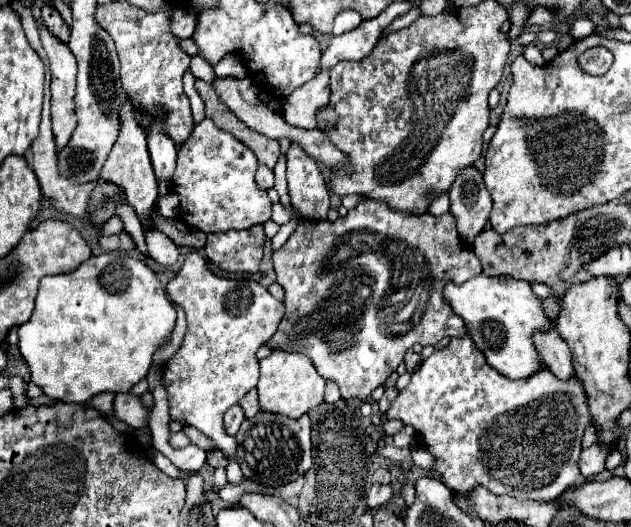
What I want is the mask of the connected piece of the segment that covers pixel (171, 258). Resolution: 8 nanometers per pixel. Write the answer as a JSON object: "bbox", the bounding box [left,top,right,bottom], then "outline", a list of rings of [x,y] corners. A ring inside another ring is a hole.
{"bbox":[144,228,180,266],"outline":[[[150,228],[150,230],[144,230],[146,234],[146,244],[148,244],[148,252],[150,256],[158,262],[158,264],[164,264],[164,266],[172,266],[178,256],[180,256],[180,248],[162,232]]]}

